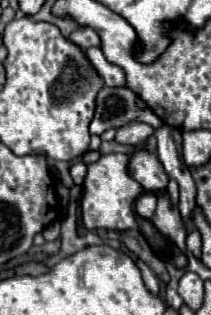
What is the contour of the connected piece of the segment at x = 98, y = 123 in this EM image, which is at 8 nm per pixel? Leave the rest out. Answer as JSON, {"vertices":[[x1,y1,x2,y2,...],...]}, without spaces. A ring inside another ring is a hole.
{"vertices":[[129,87,101,89,97,97,97,111,95,111,93,123,89,125,91,135,101,135,105,129,111,129,111,127,119,129,121,125,127,125,131,121,143,121,153,129,159,129,163,121,151,109,137,111,135,99,137,95]]}

